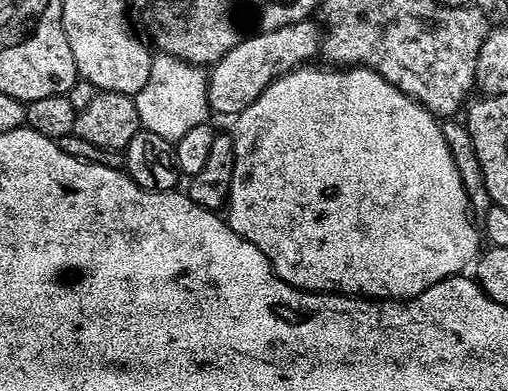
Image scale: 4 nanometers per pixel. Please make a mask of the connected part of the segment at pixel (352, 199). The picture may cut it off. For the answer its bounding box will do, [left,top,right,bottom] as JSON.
[226,67,478,301]

